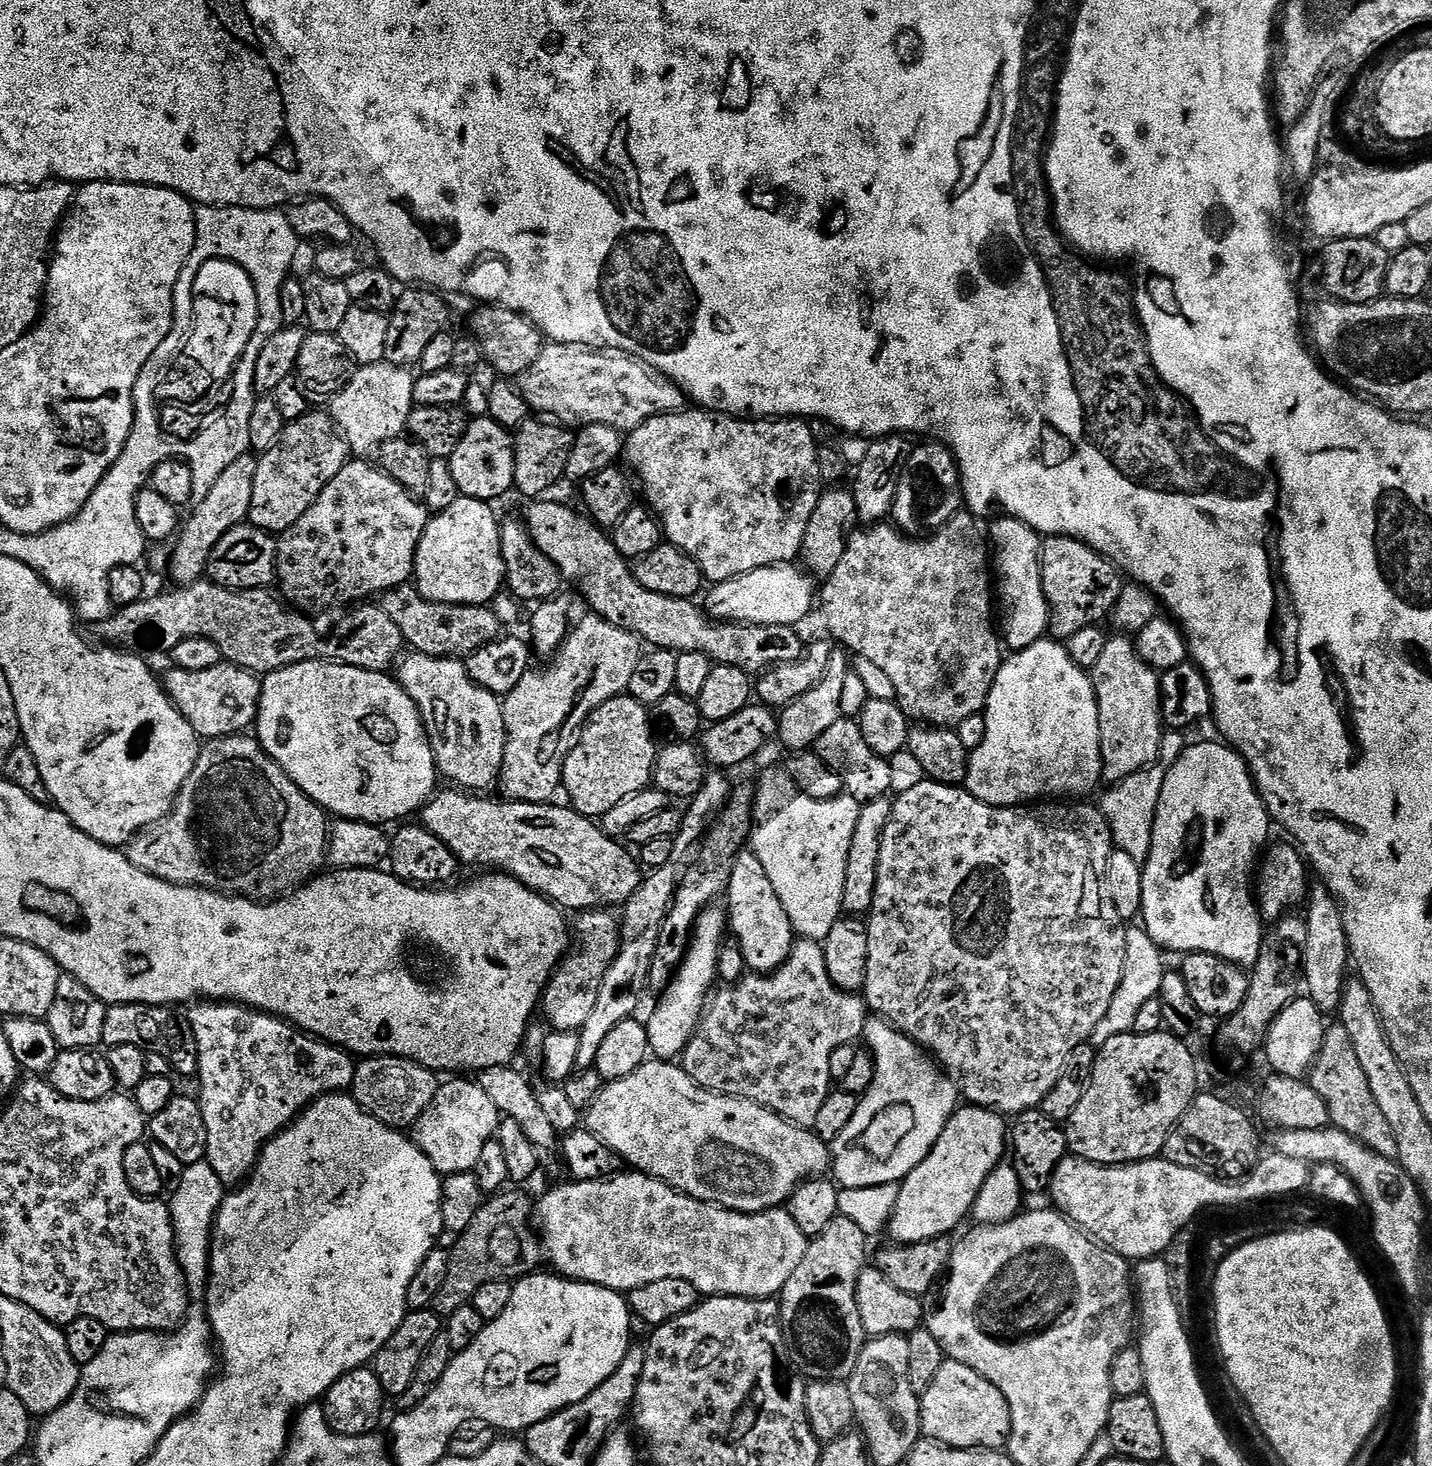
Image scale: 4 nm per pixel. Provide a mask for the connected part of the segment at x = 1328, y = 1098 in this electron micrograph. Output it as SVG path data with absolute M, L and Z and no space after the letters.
M1336 1022L1333 1028L1331 1025L1325 1031L1320 1052L1316 1055L1315 1072L1312 1078L1315 1090L1328 1104L1331 1123L1335 1127L1377 1150L1393 1147L1392 1127L1386 1114L1378 1106L1378 1098L1370 1088L1370 1078L1366 1076L1366 1070L1358 1058L1358 1050L1354 1048L1354 1038L1350 1036L1350 1030L1344 1023Z

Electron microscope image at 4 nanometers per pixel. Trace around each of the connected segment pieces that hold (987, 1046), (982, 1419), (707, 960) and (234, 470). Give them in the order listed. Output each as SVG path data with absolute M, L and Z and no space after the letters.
M920 780L917 784L912 784L899 797L892 801L892 813L890 822L882 834L882 854L878 862L878 882L874 890L872 907L866 916L868 925L868 941L870 950L864 959L862 975L864 984L872 988L872 992L880 1000L889 1000L892 1004L897 1004L904 1012L909 1012L916 1020L925 1020L928 1024L936 1024L936 1036L940 1039L940 1048L944 1051L944 1060L948 1064L953 1064L956 1068L961 1068L964 1072L969 1072L972 1076L977 1076L984 1084L993 1084L996 1088L1001 1088L1004 1092L1025 1092L1028 1096L1047 1097L1052 1087L1058 1082L1058 1078L1064 1073L1064 1068L1068 1064L1068 1056L1078 1045L1085 1043L1095 1033L1098 1022L1102 1022L1103 1016L1110 1009L1110 1002L1114 999L1115 991L1122 980L1122 972L1125 969L1127 932L1129 925L1124 922L1122 909L1114 899L1110 891L1110 881L1108 879L1108 863L1112 857L1114 847L1114 837L1112 826L1108 823L1108 817L1104 815L1099 807L1092 804L1044 804L1041 808L999 808L996 804L987 804L984 800L979 800L972 792L967 792L964 788L951 788L948 784L943 784L940 780Z
M952 1358L944 1359L938 1374L923 1389L920 1419L927 1431L929 1428L950 1446L980 1446L983 1440L1000 1440L1012 1431L1012 1411L1004 1389L995 1379L987 1380L978 1369Z
M708 906L696 920L684 961L661 991L665 992L661 994L652 1017L647 1017L648 1038L653 1049L665 1048L668 1052L680 1052L689 1047L692 1037L696 1035L696 1026L704 1015L706 1001L713 991L716 967L720 964L720 943L724 940L724 931L728 928L728 920L730 921L729 913L725 909L724 912L720 908Z
M250 452L239 455L225 468L208 494L194 505L188 520L183 521L178 540L170 560L170 570L177 581L189 582L201 579L209 558L213 557L216 546L224 533L234 525L241 523L250 508L253 507L254 478L257 476L259 459Z

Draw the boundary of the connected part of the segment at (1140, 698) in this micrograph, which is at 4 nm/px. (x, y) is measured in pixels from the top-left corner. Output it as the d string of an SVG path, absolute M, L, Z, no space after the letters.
M1109 635L1107 639L1105 639L1102 654L1098 658L1096 665L1094 665L1094 672L1096 675L1094 680L1094 683L1096 685L1096 698L1100 701L1100 749L1102 750L1102 754L1104 755L1103 779L1105 781L1112 780L1111 782L1119 782L1123 780L1124 777L1128 776L1129 773L1139 771L1146 765L1149 765L1152 761L1155 761L1160 755L1162 741L1166 735L1166 728L1163 728L1163 726L1160 725L1160 716L1162 717L1161 673L1157 671L1157 669L1153 668L1151 664L1148 664L1143 660L1135 643L1133 643L1131 639L1129 639L1128 641L1127 638L1124 637L1127 635L1118 635L1122 636Z

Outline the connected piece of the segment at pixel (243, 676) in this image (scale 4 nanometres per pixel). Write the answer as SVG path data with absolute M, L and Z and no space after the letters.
M213 662L208 668L181 668L179 666L173 667L173 672L169 674L168 680L166 676L166 687L168 690L169 696L172 697L173 700L176 701L177 707L180 708L181 711L187 712L187 715L190 717L192 724L195 725L197 733L205 734L204 732L212 732L208 734L216 734L219 728L228 728L231 724L248 724L252 720L255 721L257 714L259 713L259 704L260 704L260 696L261 690L263 688L261 679L257 676L257 678L248 670L236 666L234 664L224 664L225 662Z

